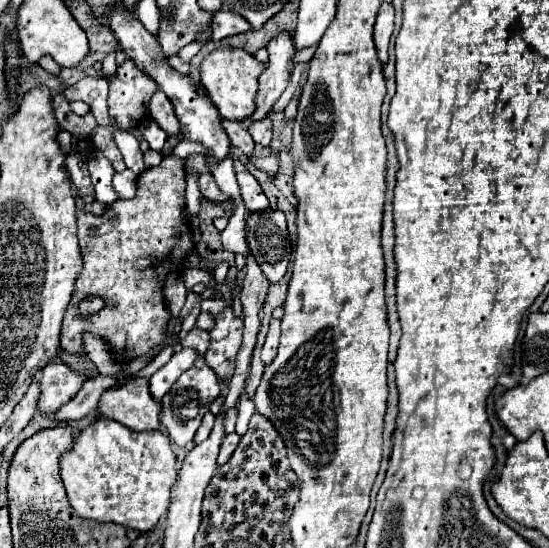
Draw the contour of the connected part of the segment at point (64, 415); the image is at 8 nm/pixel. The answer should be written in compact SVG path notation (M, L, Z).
M103 375L85 381L83 387L79 389L79 393L71 401L67 401L65 405L61 405L59 411L55 411L55 421L59 425L67 425L67 423L73 423L73 421L83 419L85 415L89 415L91 411L97 409L97 403L99 403L101 393L107 387L115 385L115 383L117 383L117 379L103 377Z

